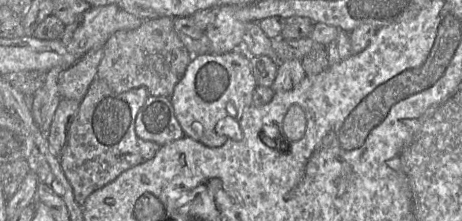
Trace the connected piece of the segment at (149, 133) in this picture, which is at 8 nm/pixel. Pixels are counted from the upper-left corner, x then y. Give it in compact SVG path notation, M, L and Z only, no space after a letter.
M149 96L139 110L135 121L138 137L163 146L185 136L171 100L165 96Z

